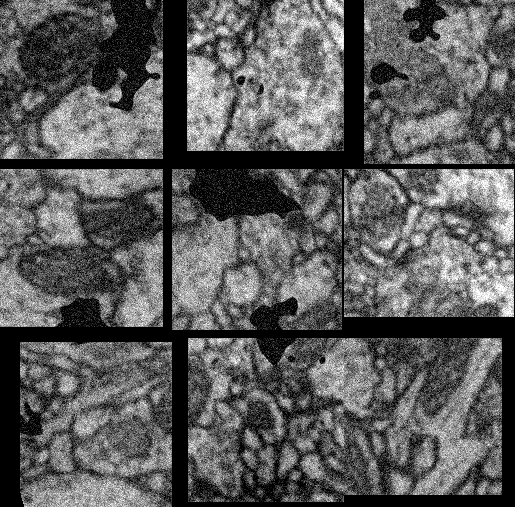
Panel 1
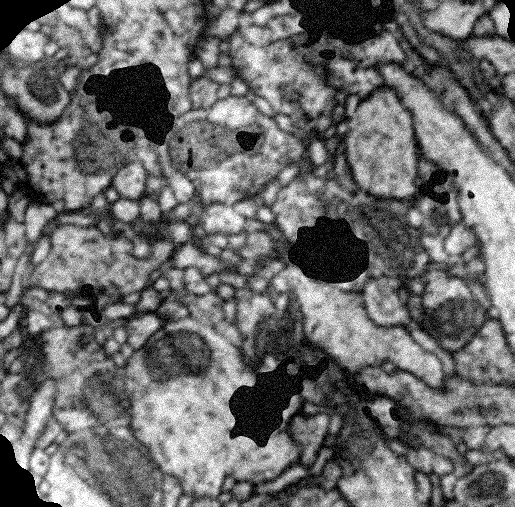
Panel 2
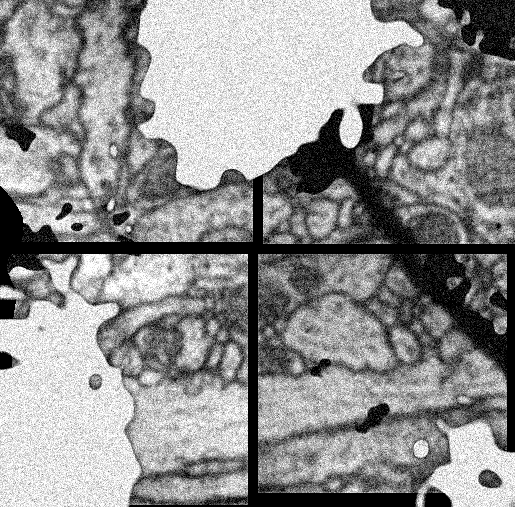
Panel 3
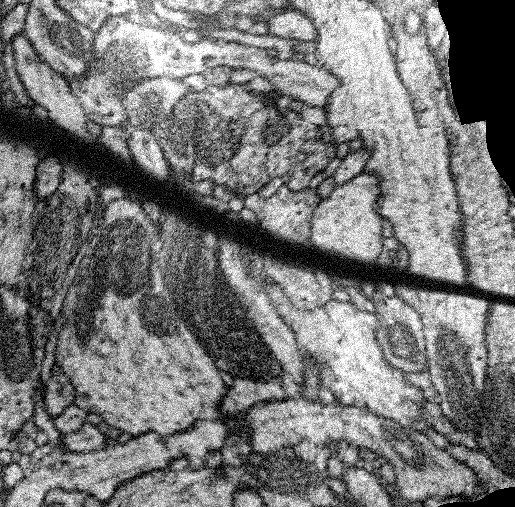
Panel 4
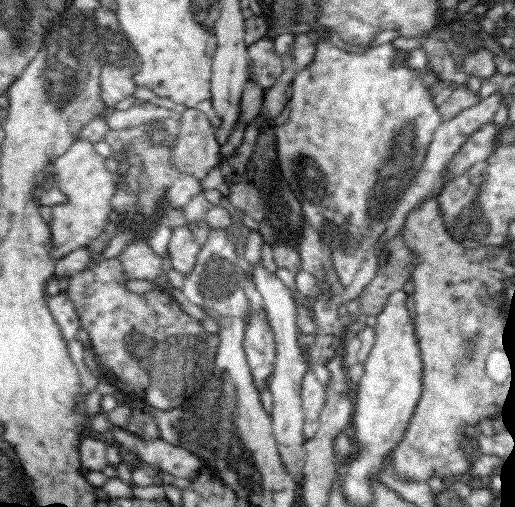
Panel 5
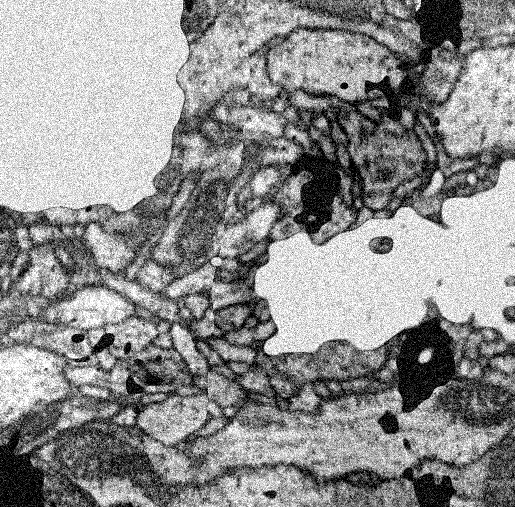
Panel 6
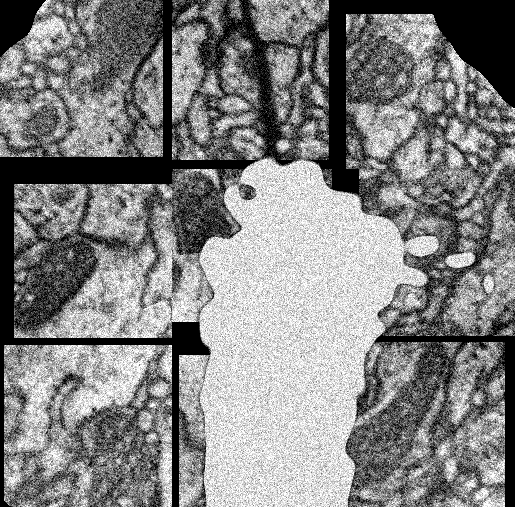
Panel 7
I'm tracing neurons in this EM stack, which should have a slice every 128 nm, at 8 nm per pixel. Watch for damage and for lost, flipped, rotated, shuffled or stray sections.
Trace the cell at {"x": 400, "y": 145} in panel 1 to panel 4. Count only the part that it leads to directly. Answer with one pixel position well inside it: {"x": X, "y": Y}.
{"x": 149, "y": 160}

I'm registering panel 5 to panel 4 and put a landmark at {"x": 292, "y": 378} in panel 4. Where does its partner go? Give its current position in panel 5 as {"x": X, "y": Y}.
{"x": 243, "y": 72}

